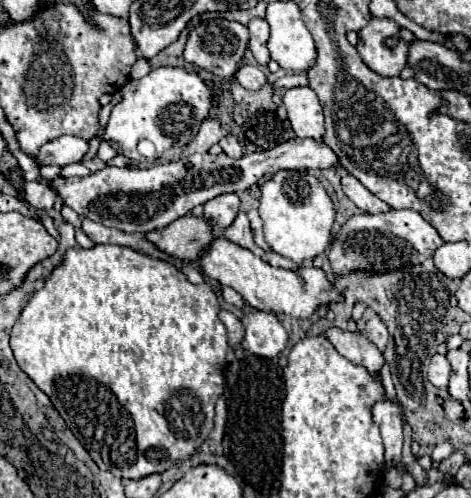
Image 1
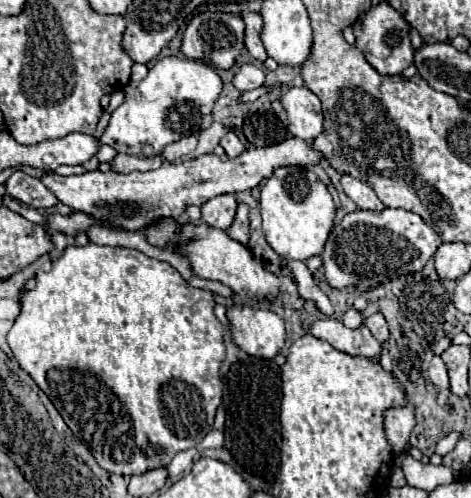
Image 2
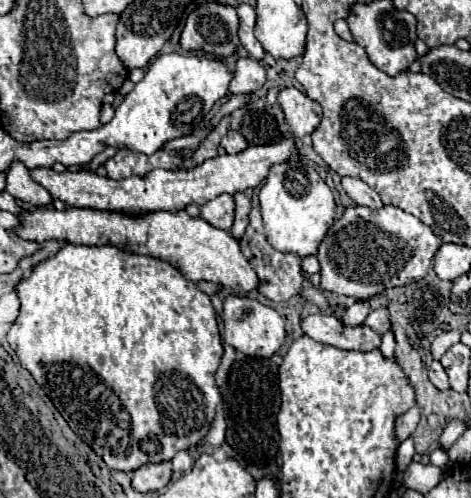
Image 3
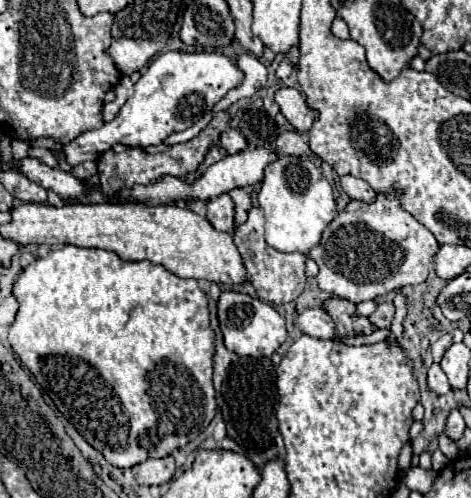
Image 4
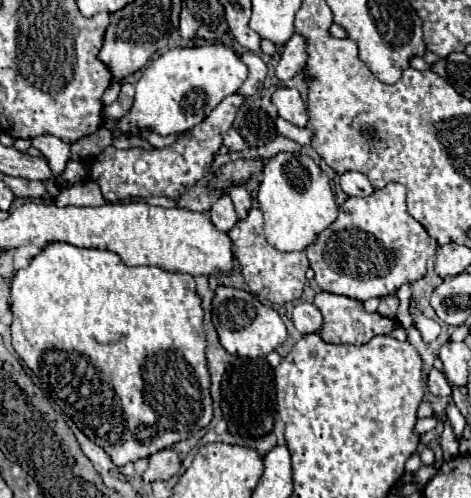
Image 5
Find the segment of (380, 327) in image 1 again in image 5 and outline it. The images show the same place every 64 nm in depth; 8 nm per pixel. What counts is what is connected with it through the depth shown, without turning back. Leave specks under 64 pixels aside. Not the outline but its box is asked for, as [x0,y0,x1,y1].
[378,296,398,318]

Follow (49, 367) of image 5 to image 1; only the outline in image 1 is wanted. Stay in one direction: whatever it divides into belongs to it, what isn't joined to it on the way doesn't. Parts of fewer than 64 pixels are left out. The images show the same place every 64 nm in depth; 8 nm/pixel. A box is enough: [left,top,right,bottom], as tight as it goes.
[10,244,228,480]

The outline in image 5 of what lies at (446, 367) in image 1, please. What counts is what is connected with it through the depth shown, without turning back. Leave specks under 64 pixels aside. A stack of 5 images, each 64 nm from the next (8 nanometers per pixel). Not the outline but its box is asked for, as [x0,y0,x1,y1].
[428,368,452,396]

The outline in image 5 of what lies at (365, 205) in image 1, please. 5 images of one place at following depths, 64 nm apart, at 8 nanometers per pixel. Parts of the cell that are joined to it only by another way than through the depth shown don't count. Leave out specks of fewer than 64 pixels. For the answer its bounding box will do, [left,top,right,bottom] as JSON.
[340,172,374,196]

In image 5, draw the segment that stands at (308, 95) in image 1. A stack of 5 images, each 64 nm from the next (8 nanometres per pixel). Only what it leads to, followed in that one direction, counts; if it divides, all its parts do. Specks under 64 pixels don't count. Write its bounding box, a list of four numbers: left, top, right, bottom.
[272,86,308,128]

